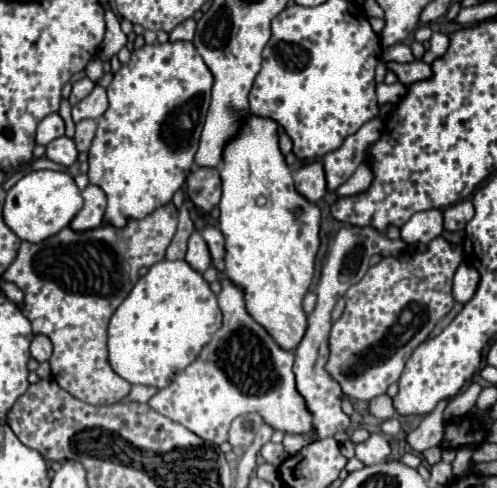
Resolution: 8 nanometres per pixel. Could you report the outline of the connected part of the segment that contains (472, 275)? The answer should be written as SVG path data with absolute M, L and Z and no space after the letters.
M460 265L456 275L454 275L454 285L452 285L452 297L458 303L466 303L472 299L472 295L476 293L480 275L476 269L468 267L468 265Z

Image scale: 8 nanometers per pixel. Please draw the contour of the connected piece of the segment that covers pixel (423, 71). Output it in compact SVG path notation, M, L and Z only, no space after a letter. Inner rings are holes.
M388 61L386 63L388 71L392 71L400 83L408 85L412 81L420 81L420 79L428 79L432 75L431 67L423 61L414 61L412 63L394 63Z

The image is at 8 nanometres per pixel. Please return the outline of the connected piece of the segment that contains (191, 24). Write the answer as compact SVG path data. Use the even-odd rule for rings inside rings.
M188 19L188 21L180 23L180 25L170 33L170 41L192 41L194 29L196 29L196 21L194 21L194 19Z

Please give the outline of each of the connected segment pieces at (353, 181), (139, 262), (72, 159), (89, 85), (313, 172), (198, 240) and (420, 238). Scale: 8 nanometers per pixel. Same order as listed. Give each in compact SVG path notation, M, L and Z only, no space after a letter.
M362 163L362 165L354 171L354 175L352 175L346 183L342 183L334 193L336 193L338 197L356 195L356 193L366 191L366 189L370 187L370 183L372 183L372 171L370 171L368 163Z
M170 203L140 221L130 221L124 229L100 225L76 233L66 227L38 245L22 241L14 263L4 271L2 279L18 285L26 295L22 313L32 323L32 331L50 337L54 345L54 355L50 357L54 381L76 399L90 405L112 405L128 395L132 385L118 377L108 363L108 321L132 291L138 269L146 265L146 249L142 247L156 247L158 261L162 257L158 247L168 247L176 221L178 211Z
M58 137L56 141L46 145L46 157L54 163L60 163L64 167L72 167L78 159L78 151L72 139L68 137Z
M88 77L76 81L72 87L72 93L70 93L70 105L76 105L78 101L82 101L86 95L90 95L92 89L94 89L94 83Z
M310 161L304 167L300 167L294 173L294 181L296 181L296 189L304 197L308 197L308 201L314 201L314 203L328 191L324 167L320 161Z
M194 231L192 237L188 239L186 261L188 261L188 265L192 265L192 269L196 269L198 273L204 273L204 271L212 265L212 257L210 257L208 245L206 245L206 241L202 239L202 235L200 235L198 231Z
M430 209L430 211L420 211L414 213L408 223L400 229L400 237L404 243L414 245L414 243L430 243L436 237L440 237L444 231L444 219L440 209Z

